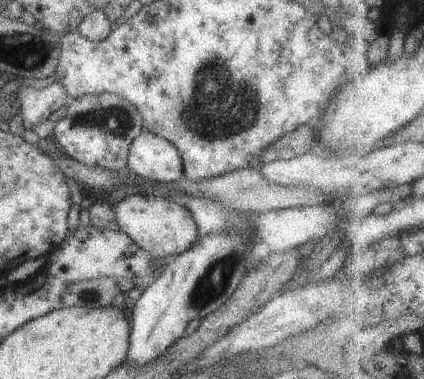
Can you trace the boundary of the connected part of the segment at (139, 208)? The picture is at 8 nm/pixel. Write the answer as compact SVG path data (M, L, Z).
M133 194L111 202L115 222L138 248L151 254L153 258L163 258L181 254L199 240L193 218L185 208L166 198Z

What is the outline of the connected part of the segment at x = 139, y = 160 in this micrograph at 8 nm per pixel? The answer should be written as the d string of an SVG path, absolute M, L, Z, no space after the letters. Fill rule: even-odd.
M145 128L131 141L126 166L134 175L158 183L179 182L184 177L177 149Z

